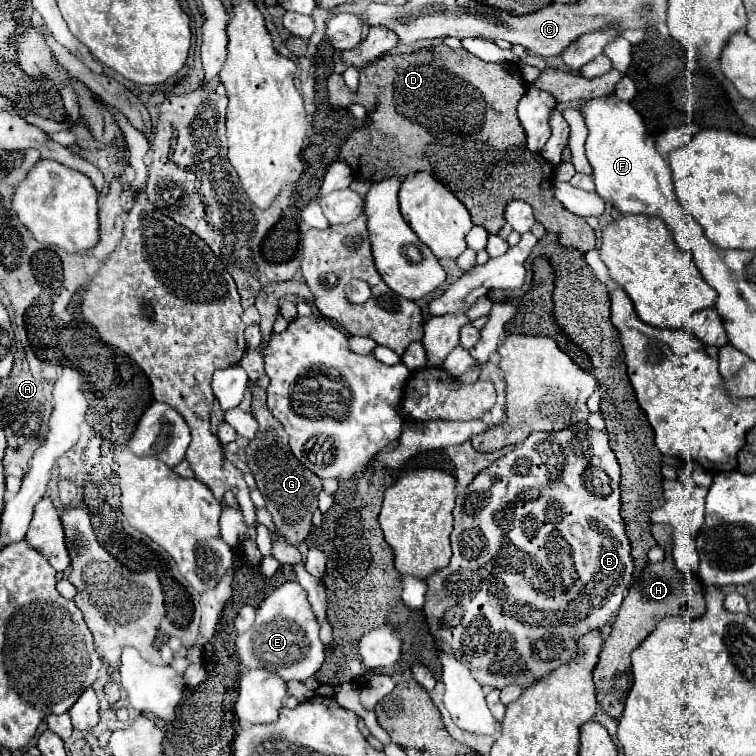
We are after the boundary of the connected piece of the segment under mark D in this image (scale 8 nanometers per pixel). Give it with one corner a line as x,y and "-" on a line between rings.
444,43
410,55
384,55
376,59
360,71
358,93
350,93
339,75
328,78
329,101
334,107
345,108
360,103
368,109
368,123
360,127
340,149
340,161
344,161
356,177
380,181
394,173
406,177
410,173
430,171
466,205
474,225
482,225
490,233
498,233
502,229
504,207
508,201
528,201
546,231
558,233
562,245
586,253
594,249
594,229
582,217
562,207
552,193
554,167
546,163
542,155
534,155
526,147
526,133
516,115
516,105
524,93
524,79
516,63
486,63
466,49
450,49

